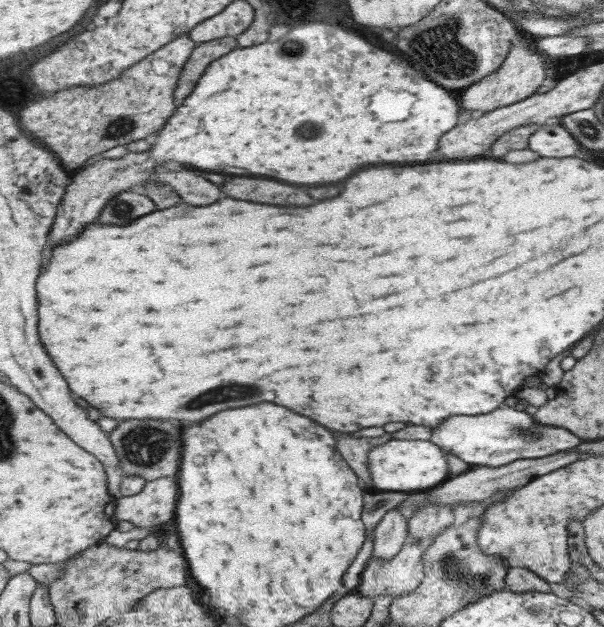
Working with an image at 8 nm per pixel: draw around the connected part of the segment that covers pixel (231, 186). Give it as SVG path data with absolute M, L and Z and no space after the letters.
M234 176L224 184L224 192L230 198L238 200L254 200L262 204L276 204L276 206L310 206L314 204L312 196L290 184L282 184L278 180L264 180L264 178L246 178Z

